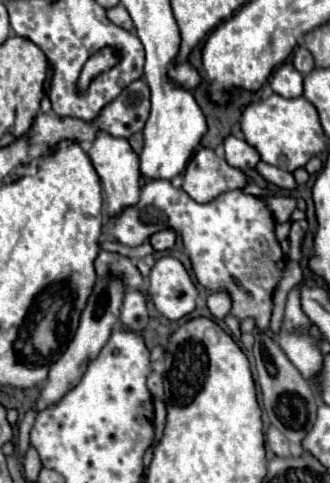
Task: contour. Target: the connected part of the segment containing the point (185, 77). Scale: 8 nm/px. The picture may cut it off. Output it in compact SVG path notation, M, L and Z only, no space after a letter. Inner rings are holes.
M182 61L182 63L172 65L172 67L168 69L168 77L174 79L174 81L178 81L178 83L182 83L186 89L194 89L194 87L198 85L198 81L200 81L198 71L192 69L192 67L188 65L188 61Z

